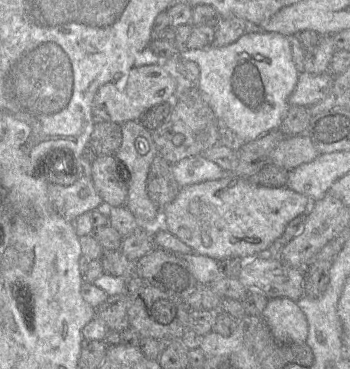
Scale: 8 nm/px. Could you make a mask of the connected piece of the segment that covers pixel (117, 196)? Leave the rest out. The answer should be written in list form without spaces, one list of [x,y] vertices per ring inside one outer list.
[[[114,155],[97,156],[91,165],[94,187],[103,202],[112,207],[124,206],[128,194],[126,167]]]

